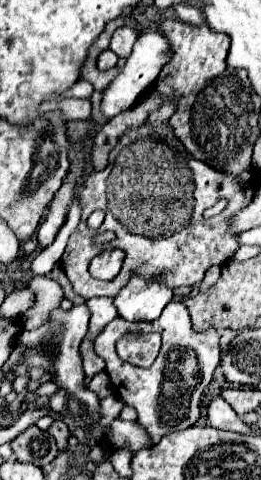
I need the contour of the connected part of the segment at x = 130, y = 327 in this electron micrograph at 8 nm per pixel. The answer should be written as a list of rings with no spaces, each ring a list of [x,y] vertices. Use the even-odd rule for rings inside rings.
[[[171,301],[159,319],[155,321],[143,321],[143,323],[131,323],[123,317],[115,317],[95,339],[95,351],[99,357],[107,363],[107,373],[111,377],[113,391],[117,391],[119,397],[127,405],[131,405],[137,411],[139,423],[147,429],[153,443],[159,443],[163,435],[169,431],[179,431],[189,425],[195,425],[201,417],[201,397],[195,397],[195,389],[207,389],[211,383],[213,371],[219,365],[219,333],[217,331],[205,331],[195,333],[191,329],[189,311],[183,303]],[[147,331],[159,331],[163,337],[161,353],[155,359],[155,363],[147,369],[135,367],[127,361],[123,361],[117,351],[115,343],[129,333],[147,333]]]

